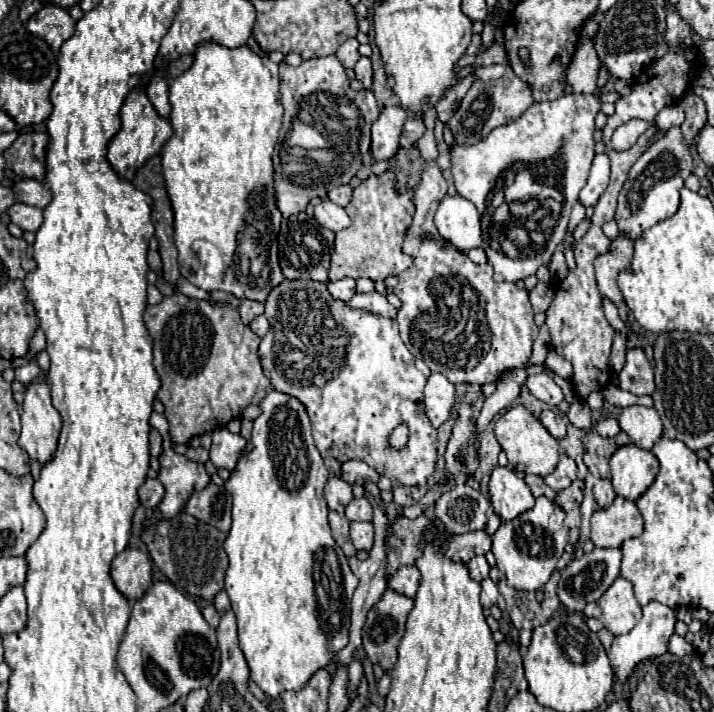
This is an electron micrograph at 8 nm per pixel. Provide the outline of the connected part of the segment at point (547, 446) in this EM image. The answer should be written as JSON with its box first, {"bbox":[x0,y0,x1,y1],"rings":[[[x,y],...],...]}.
{"bbox":[495,407,559,477],"rings":[[[511,407],[505,415],[501,415],[495,423],[495,437],[503,451],[507,453],[507,459],[511,465],[517,467],[521,473],[533,473],[539,477],[545,477],[555,471],[559,463],[559,441],[547,433],[547,429],[541,425],[537,417],[533,417],[525,407]]]}

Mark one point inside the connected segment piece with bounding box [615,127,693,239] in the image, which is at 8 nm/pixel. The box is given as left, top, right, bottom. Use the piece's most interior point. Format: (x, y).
(651, 193)

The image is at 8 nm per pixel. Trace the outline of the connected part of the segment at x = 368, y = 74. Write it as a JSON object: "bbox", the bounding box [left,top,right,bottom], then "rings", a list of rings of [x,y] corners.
{"bbox":[355,57,373,89],"rings":[[[361,57],[355,65],[355,73],[357,79],[365,85],[365,89],[371,89],[371,81],[373,81],[373,67],[371,67],[371,59],[369,57]]]}

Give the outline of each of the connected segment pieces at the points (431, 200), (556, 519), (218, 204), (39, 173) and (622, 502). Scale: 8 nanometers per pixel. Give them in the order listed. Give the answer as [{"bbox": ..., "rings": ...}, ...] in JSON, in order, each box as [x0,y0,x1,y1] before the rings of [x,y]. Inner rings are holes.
[{"bbox":[393,161,539,383],"rings":[[[431,161],[425,165],[415,189],[417,211],[403,243],[403,251],[415,261],[397,277],[399,283],[393,289],[403,301],[397,313],[399,331],[407,349],[449,381],[495,383],[505,371],[527,365],[539,327],[533,321],[527,291],[517,289],[515,283],[495,283],[489,263],[475,265],[465,253],[439,245],[433,213],[445,195],[447,181],[439,165]],[[423,233],[429,233],[431,239],[425,239]]]},{"bbox":[491,497,569,591],"rings":[[[539,497],[533,509],[499,525],[499,529],[491,535],[491,551],[495,555],[499,571],[505,573],[509,587],[521,591],[535,591],[547,583],[569,541],[569,527],[563,521],[565,511],[553,499]]]},{"bbox":[161,41,285,303],"rings":[[[203,41],[197,45],[193,57],[193,65],[169,87],[169,119],[175,133],[163,145],[161,153],[163,177],[175,213],[173,239],[179,251],[181,275],[205,291],[221,289],[239,299],[255,299],[263,303],[269,291],[285,279],[277,255],[281,213],[275,207],[271,163],[283,119],[283,105],[279,97],[279,69],[267,53],[259,55],[251,51],[249,45],[229,49],[213,41]],[[197,239],[205,239],[219,249],[225,267],[217,277],[207,275],[197,255],[191,251],[191,243]]]},{"bbox":[3,131,49,179],"rings":[[[45,131],[39,133],[21,133],[15,143],[3,153],[7,167],[19,179],[45,179],[45,147],[49,137]]]},{"bbox":[591,497,643,547],"rings":[[[615,497],[607,509],[597,509],[591,519],[591,541],[595,547],[621,547],[625,539],[643,533],[643,517],[633,501]]]}]

